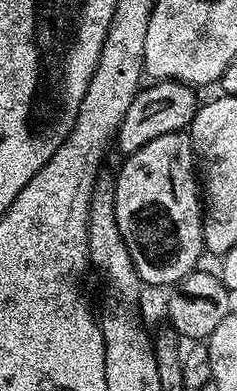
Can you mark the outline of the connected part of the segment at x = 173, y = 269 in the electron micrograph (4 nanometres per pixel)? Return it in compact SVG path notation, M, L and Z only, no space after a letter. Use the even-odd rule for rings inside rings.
M183 131L160 135L144 143L144 147L129 154L123 161L126 162L122 170L117 170L114 178L114 206L120 235L124 235L124 243L128 243L128 255L132 255L140 280L147 286L169 287L195 272L199 268L198 260L204 256L203 198L200 196L199 178L194 178L196 158L190 134Z

